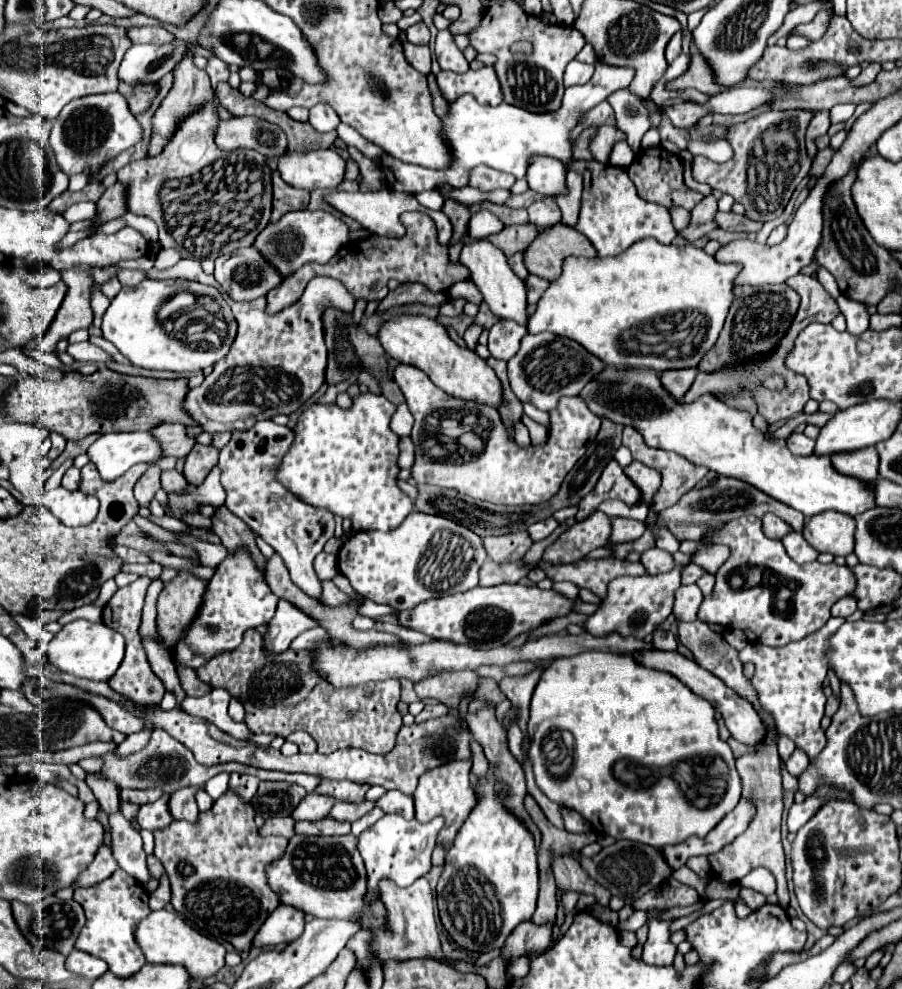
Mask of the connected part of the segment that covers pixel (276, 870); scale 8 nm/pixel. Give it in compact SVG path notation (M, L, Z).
M295 834L277 862L267 866L267 882L279 896L281 904L297 906L297 910L315 918L351 918L361 916L363 928L381 926L385 918L383 902L367 902L367 874L363 858L357 850L357 838L347 836L303 836Z

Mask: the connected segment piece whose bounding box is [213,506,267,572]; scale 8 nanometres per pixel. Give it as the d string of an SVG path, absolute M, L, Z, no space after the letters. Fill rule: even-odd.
M225 506L217 508L217 514L213 516L213 532L221 538L221 544L227 548L227 552L239 550L241 544L247 546L249 554L253 554L253 558L257 558L257 566L261 566L261 572L265 572L267 560L255 544L253 530L249 530L249 526L245 522L241 522L239 518L235 518L235 514L231 514Z

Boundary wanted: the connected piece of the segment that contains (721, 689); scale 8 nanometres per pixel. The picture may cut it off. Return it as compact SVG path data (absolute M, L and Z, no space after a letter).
M643 650L643 654L631 654L637 664L643 664L647 668L653 668L653 670L663 670L663 672L669 672L673 674L675 678L679 678L687 688L691 688L695 694L699 694L701 698L709 700L713 704L715 710L719 710L719 714L723 716L725 720L725 726L727 730L731 732L731 736L747 746L757 746L765 734L765 726L759 718L759 714L755 712L755 708L745 700L745 698L739 698L729 686L725 686L715 674L709 674L707 670L703 670L701 666L697 666L693 660L681 656L679 652L667 652L667 650Z

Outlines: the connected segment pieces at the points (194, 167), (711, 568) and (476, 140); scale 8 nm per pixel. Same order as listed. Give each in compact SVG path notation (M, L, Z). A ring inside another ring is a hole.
M207 104L199 112L191 114L187 120L181 122L177 132L171 136L171 142L165 146L163 154L155 158L143 158L137 162L127 164L119 172L119 180L129 186L129 212L149 216L158 226L158 240L163 248L175 248L175 240L170 234L163 220L163 210L159 204L159 190L167 178L185 178L201 172L209 162L215 162L221 158L221 150L215 144L215 128L217 128L217 116L213 114L213 104Z
M707 546L707 548L701 548L693 556L693 562L697 566L701 566L707 574L717 574L717 570L721 568L721 564L727 558L729 558L729 548L727 546Z
M597 62L593 78L583 86L569 86L565 90L561 108L557 112L547 112L547 114L533 114L533 112L527 112L523 108L517 108L505 102L499 106L487 106L487 104L481 106L471 94L463 94L461 98L449 102L449 112L441 120L441 138L445 144L449 142L449 148L455 158L451 166L443 170L431 170L431 168L395 160L387 156L379 146L363 138L354 128L342 122L337 128L337 134L346 145L354 146L363 156L379 164L379 168L385 172L385 184L391 190L399 190L407 194L435 190L437 186L443 186L443 184L449 184L453 188L463 188L469 184L469 172L481 164L491 166L501 172L509 172L515 178L525 178L527 156L531 154L547 154L547 156L559 158L561 162L567 162L567 158L571 156L569 132L577 124L579 116L587 112L589 108L597 106L599 102L603 102L615 90L627 88L633 76L635 76L635 70L619 68L619 66L605 66Z

